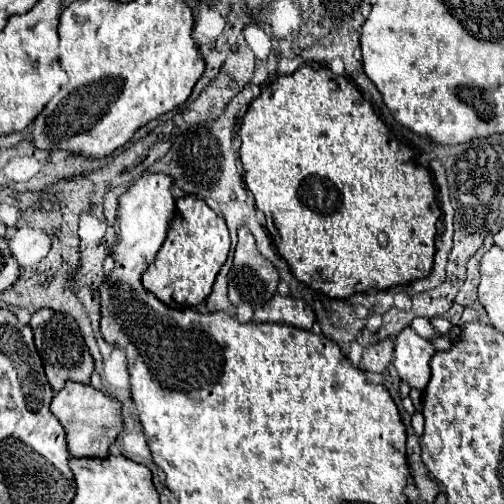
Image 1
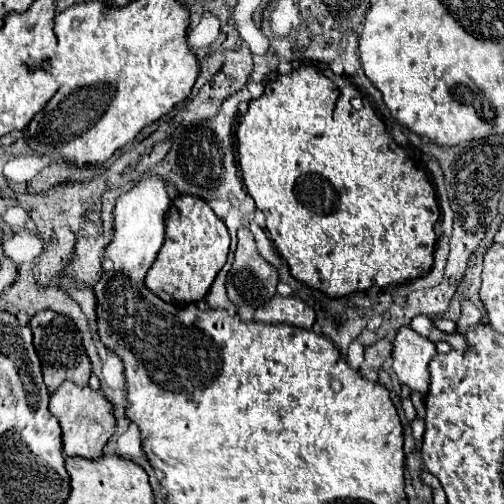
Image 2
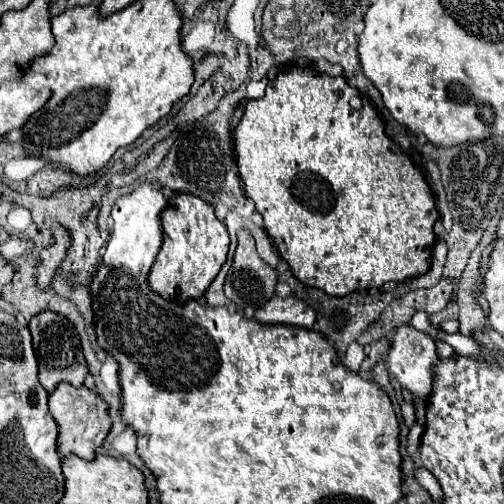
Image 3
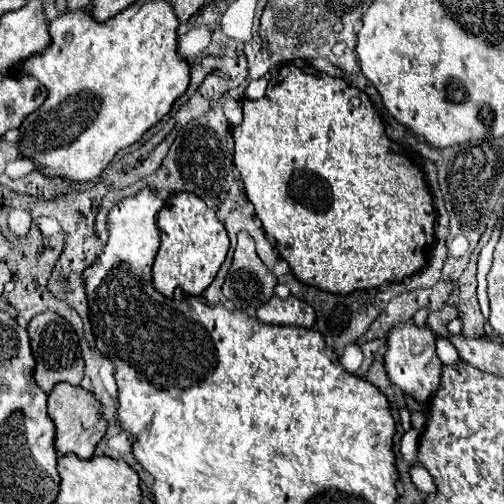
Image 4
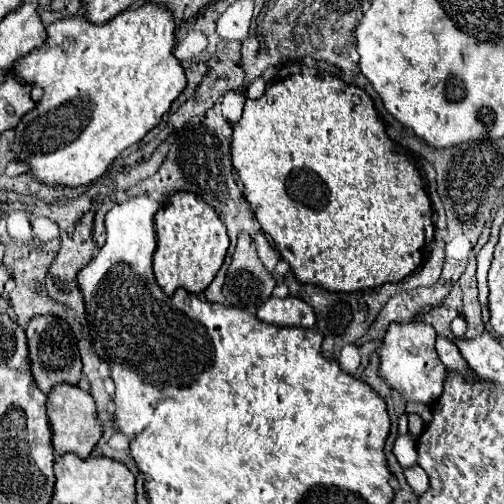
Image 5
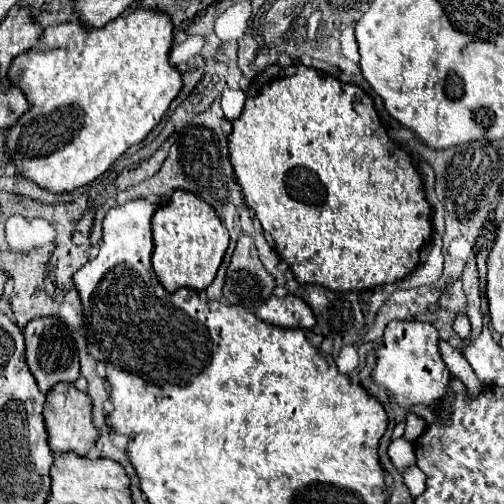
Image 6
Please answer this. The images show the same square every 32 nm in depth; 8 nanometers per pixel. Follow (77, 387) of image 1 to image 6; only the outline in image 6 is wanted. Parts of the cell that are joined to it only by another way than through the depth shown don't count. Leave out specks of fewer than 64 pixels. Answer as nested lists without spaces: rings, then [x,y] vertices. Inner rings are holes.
[[[56,384],[46,394],[44,418],[50,434],[50,448],[56,454],[74,452],[78,456],[86,456],[100,436],[98,428],[92,422],[92,398],[86,392],[80,392],[74,384]]]

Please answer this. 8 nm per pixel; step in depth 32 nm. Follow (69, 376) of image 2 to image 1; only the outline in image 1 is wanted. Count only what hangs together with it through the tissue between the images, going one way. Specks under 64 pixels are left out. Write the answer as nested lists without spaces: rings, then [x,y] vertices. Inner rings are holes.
[[[42,308],[36,314],[32,314],[30,326],[34,330],[36,348],[38,348],[40,356],[42,356],[48,382],[52,382],[52,388],[56,392],[62,390],[66,380],[84,382],[84,384],[90,382],[90,376],[94,372],[94,358],[88,352],[88,346],[84,344],[80,328],[78,328],[78,324],[74,322],[72,316],[66,316],[62,312],[54,312],[50,308]]]

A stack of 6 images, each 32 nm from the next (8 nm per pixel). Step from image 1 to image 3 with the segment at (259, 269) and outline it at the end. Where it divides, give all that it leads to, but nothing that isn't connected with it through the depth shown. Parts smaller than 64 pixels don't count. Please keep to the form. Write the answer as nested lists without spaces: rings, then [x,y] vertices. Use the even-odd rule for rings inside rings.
[[[248,230],[238,232],[234,264],[228,272],[224,292],[238,308],[260,308],[274,296],[278,274],[256,252],[254,238]]]

